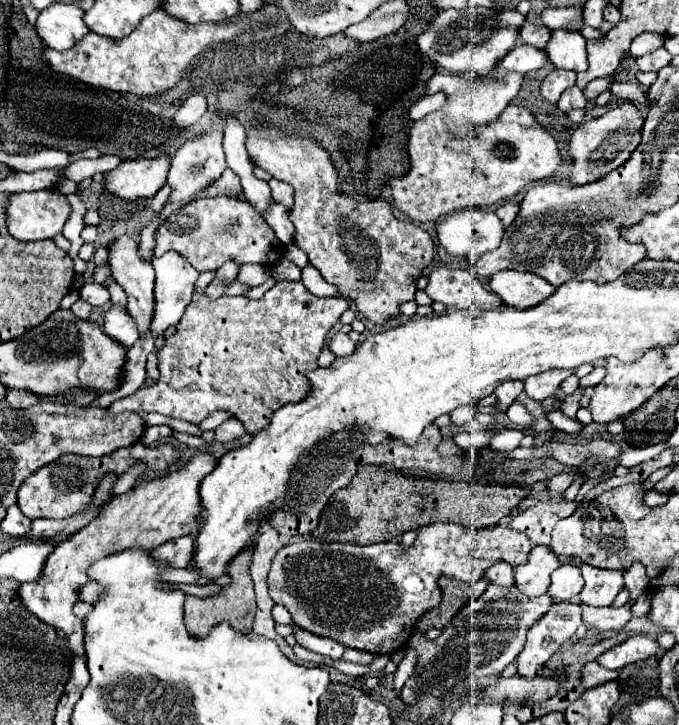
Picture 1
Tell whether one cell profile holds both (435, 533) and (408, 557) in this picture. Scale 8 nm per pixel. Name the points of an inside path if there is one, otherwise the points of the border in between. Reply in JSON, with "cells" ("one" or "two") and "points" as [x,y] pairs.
{"cells":"one","points":[[428,557]]}

